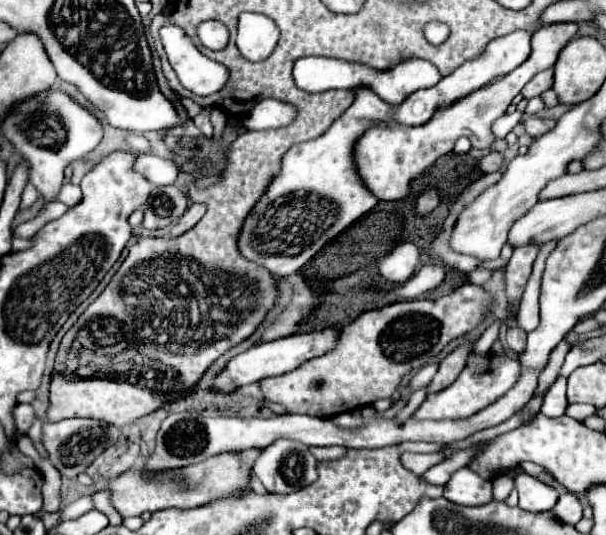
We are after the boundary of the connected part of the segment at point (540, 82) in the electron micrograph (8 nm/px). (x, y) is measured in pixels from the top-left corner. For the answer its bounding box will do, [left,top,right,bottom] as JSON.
[522,68,552,100]

